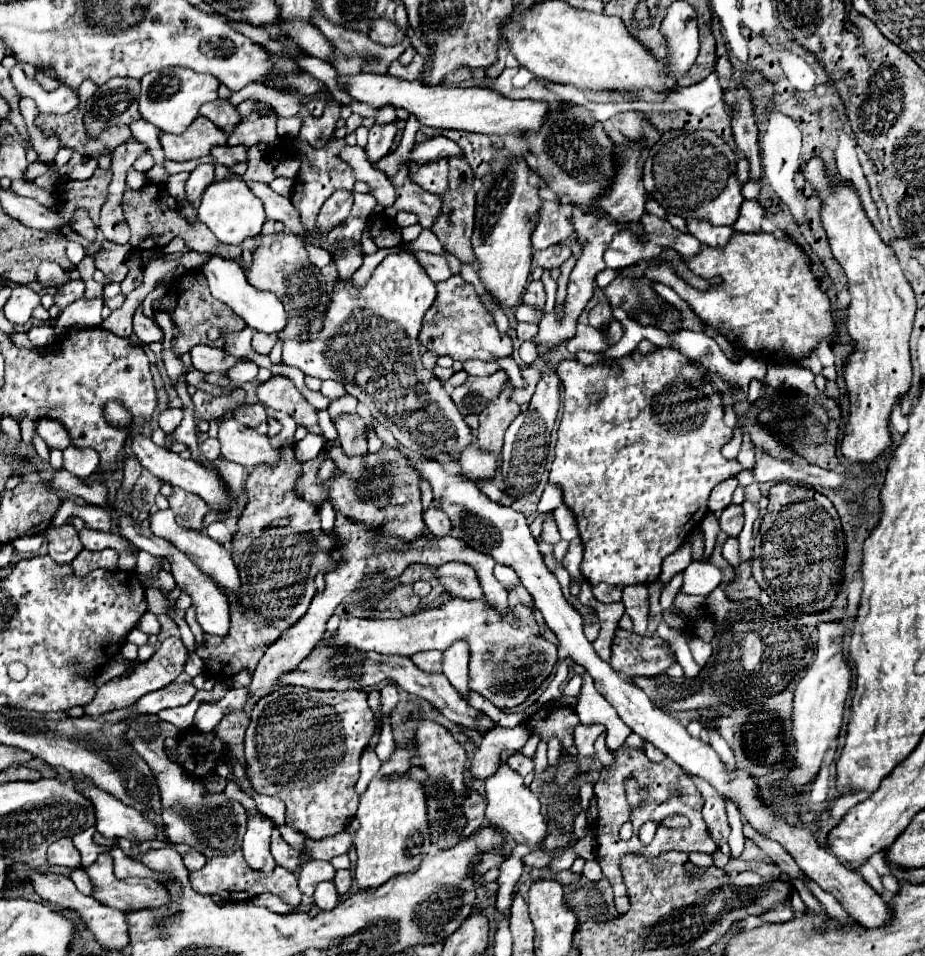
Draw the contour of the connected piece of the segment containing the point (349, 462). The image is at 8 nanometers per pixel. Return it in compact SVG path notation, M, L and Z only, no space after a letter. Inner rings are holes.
M325 443L313 461L303 463L301 471L303 473L295 483L295 491L317 509L325 503L325 499L329 499L333 503L333 509L349 521L363 523L371 531L381 531L383 537L399 537L403 543L411 543L427 533L419 491L421 477L409 463L407 455L393 445L383 445L377 453L347 457L339 445ZM327 459L335 463L337 475L329 481L321 481L317 477L317 471Z

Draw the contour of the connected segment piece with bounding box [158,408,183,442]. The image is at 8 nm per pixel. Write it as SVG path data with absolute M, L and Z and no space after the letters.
M168 408L160 413L158 424L166 434L166 442L171 442L174 429L180 424L183 412L178 408Z

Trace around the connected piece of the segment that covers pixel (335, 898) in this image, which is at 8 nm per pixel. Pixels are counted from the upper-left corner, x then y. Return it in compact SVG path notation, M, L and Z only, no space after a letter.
M331 881L319 883L315 889L315 905L323 911L331 911L337 907L337 903L339 903L339 893L337 893L335 885Z

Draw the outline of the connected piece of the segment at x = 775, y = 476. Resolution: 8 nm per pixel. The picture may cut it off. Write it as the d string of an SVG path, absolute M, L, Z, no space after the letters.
M757 453L755 465L753 465L753 475L757 483L767 483L767 481L789 481L789 483L799 483L807 487L831 487L837 489L843 481L843 473L827 471L817 465L811 465L803 459L791 457L791 459L777 459L767 453Z

